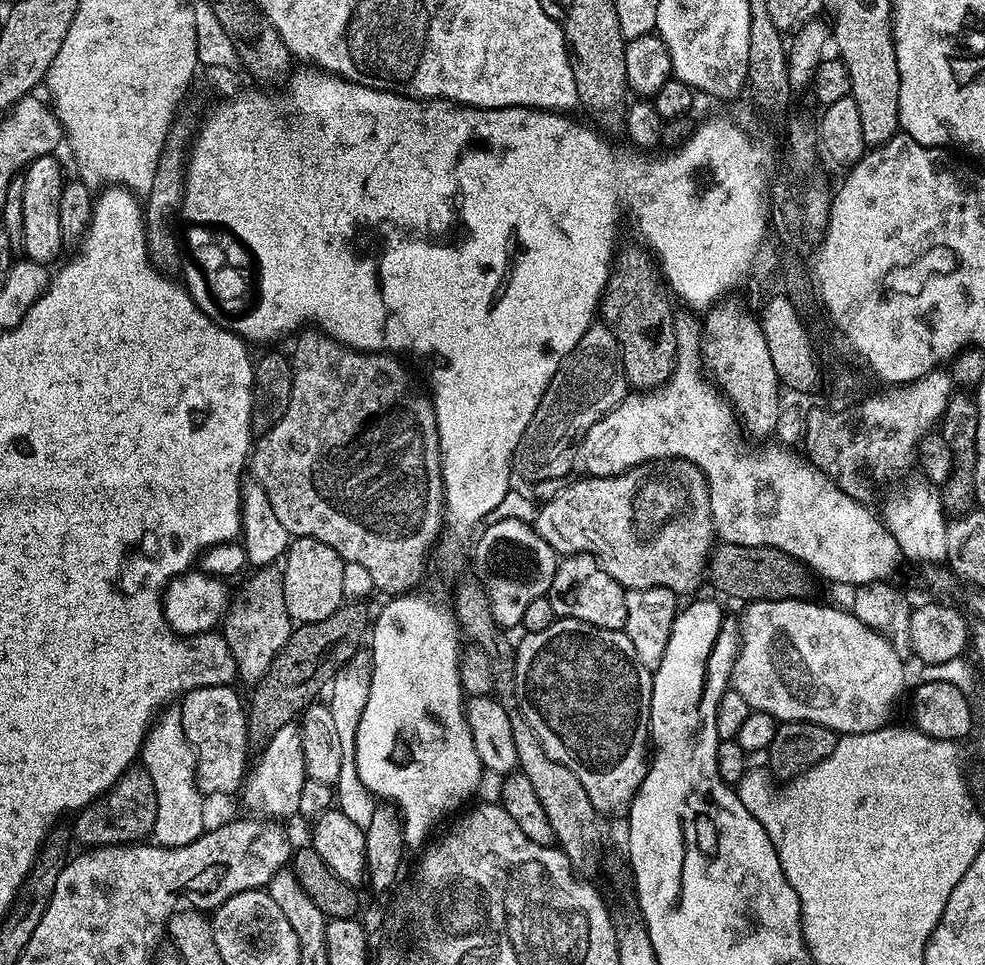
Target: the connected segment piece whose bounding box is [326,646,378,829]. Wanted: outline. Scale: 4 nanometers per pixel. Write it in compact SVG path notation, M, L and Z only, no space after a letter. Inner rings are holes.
M361 646L343 665L330 681L332 693L326 697L330 714L334 717L334 726L338 733L338 743L342 746L342 766L338 769L338 778L334 785L334 800L338 811L346 814L350 822L359 828L368 828L370 818L374 818L377 801L371 793L360 792L362 786L356 773L356 727L362 718L362 710L366 710L366 698L370 696L370 678L372 677L372 653L367 647Z

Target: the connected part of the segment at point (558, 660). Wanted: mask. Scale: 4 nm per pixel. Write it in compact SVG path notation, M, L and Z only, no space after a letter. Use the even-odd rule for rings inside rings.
M569 616L556 618L541 633L521 635L516 648L516 676L524 680L520 688L518 711L534 730L542 750L566 770L574 770L574 778L586 786L590 802L609 818L627 813L628 807L650 763L650 698L653 669L642 666L634 642L623 630L602 630L590 622Z

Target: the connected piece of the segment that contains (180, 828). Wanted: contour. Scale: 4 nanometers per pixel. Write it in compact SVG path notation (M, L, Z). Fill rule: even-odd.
M169 705L155 721L141 748L140 762L147 770L155 790L157 812L152 833L155 843L173 848L197 840L205 831L202 824L204 794L196 779L196 751L186 738L179 705Z

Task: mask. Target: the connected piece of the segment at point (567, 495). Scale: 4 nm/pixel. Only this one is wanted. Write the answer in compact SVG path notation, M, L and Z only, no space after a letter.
M661 460L651 464L639 464L637 468L631 468L629 472L623 472L621 476L590 476L585 475L584 480L576 480L573 484L565 483L557 496L552 496L548 501L539 505L536 513L534 527L539 536L547 542L553 550L564 556L595 556L600 564L623 588L669 588L672 592L683 594L687 588L696 584L696 579L701 579L702 571L706 566L706 559L714 546L714 529L712 515L709 512L708 480L703 472L695 464L688 460Z

